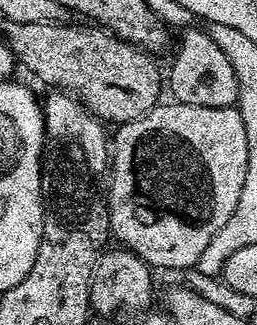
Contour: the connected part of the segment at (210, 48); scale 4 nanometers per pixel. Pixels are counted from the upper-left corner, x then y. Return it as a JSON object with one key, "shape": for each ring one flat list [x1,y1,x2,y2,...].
{"shape":[[208,29,189,30,181,38,181,43,177,46,177,55,173,58,173,67,167,70,167,90,171,95,172,101,182,102,183,104,199,104,199,108,227,108,237,106,239,96,239,84,235,76,235,68,231,68,231,61,227,60,227,53,223,48,211,40]]}

